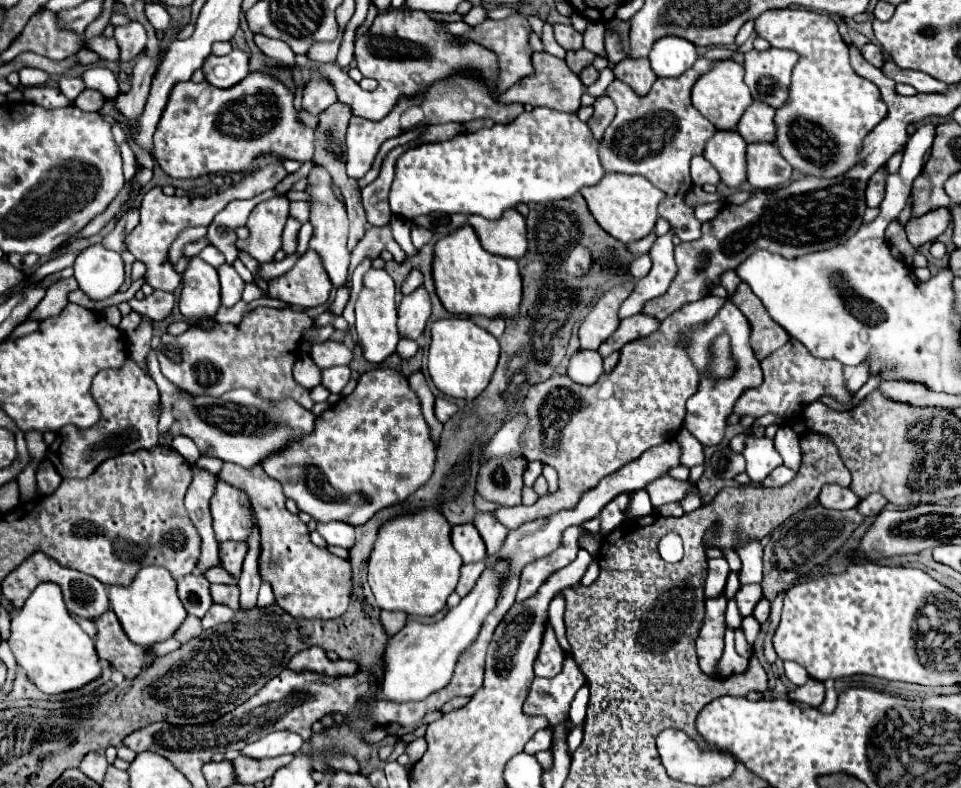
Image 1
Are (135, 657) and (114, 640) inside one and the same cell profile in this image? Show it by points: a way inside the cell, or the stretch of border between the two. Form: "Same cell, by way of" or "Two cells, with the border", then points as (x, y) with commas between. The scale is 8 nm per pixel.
Same cell, by way of (124, 650)

